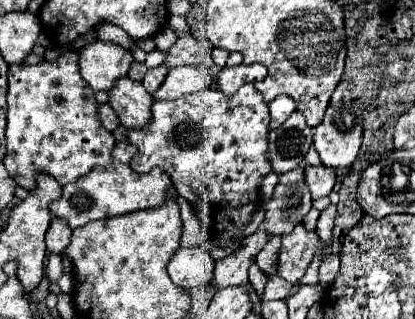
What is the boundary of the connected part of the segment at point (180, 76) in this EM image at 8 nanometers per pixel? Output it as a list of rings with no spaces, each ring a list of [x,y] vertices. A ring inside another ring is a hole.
[[[177,66],[171,68],[163,84],[155,94],[151,94],[153,100],[179,100],[185,94],[205,90],[211,84],[213,76],[209,70],[199,66]]]

